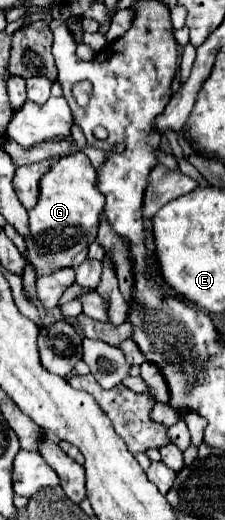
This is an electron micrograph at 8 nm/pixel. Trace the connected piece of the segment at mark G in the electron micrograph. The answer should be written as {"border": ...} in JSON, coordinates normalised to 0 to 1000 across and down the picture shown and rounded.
{"border":[[[329,292],[329,296],[276,300],[267,308],[249,308],[249,315],[178,346],[178,377],[169,377],[160,396],[142,404],[124,404],[133,454],[107,458],[116,462],[107,500],[116,500],[116,508],[133,508],[151,515],[160,535],[213,531],[276,515],[356,512],[356,504],[391,492],[400,462],[409,465],[427,462],[453,400],[462,400],[462,377],[444,373],[444,365],[427,365],[427,327],[391,312],[391,300],[364,292]]]}

